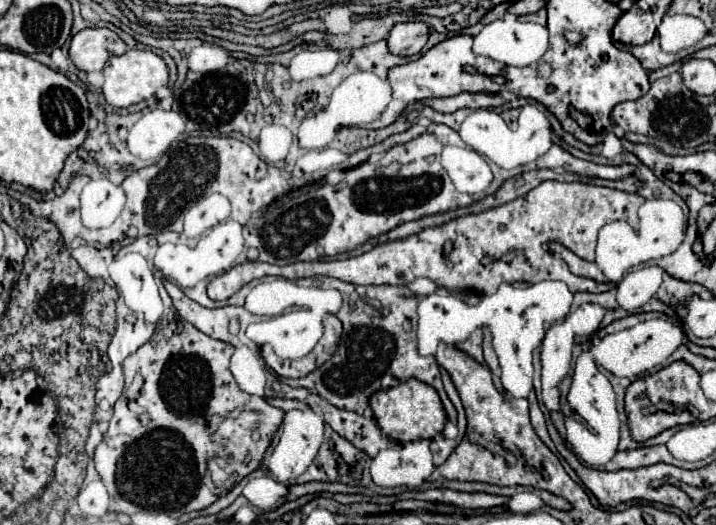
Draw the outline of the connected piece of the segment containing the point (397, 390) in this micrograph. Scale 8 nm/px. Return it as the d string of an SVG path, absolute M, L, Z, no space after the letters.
M409 379L409 381L401 381L397 387L391 387L387 391L377 391L371 401L369 401L377 425L381 427L381 431L395 441L415 441L415 439L433 439L437 433L443 431L443 425L447 421L443 403L437 395L437 391L427 385L421 383L417 379Z

